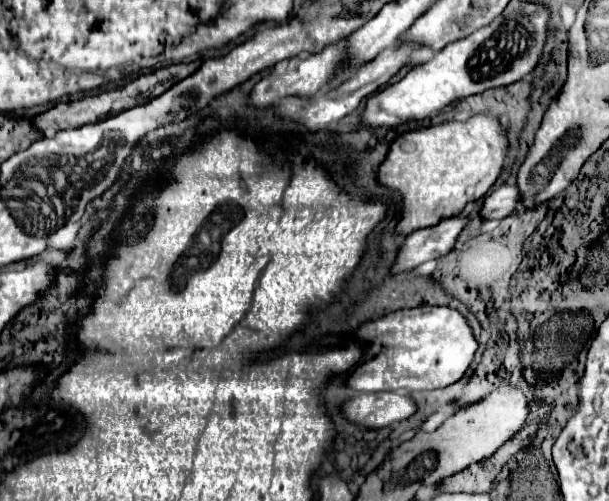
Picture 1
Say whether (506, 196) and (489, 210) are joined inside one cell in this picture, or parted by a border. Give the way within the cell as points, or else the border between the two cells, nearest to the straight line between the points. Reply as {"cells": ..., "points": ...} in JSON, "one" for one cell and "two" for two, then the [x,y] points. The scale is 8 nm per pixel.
{"cells":"one","points":[[488,209]]}

